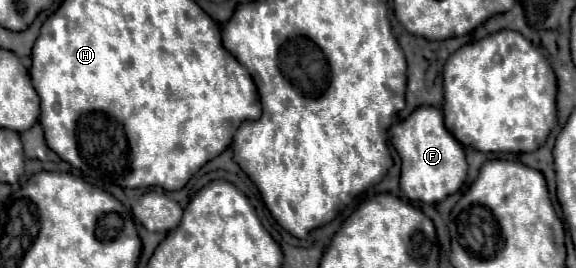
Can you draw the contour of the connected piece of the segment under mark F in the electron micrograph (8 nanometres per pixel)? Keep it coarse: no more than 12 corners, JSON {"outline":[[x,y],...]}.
{"outline":[[443,112],[393,124],[401,192],[437,204],[467,176]]}

